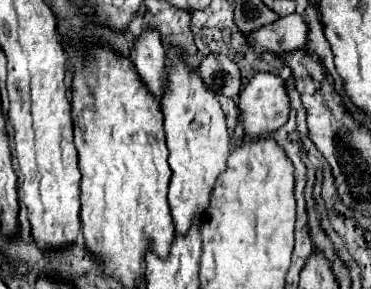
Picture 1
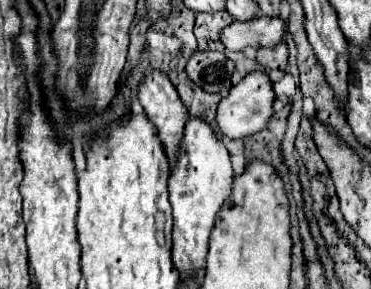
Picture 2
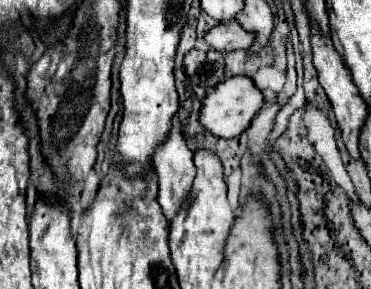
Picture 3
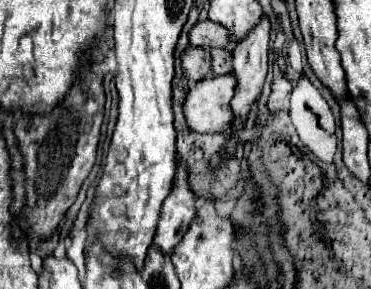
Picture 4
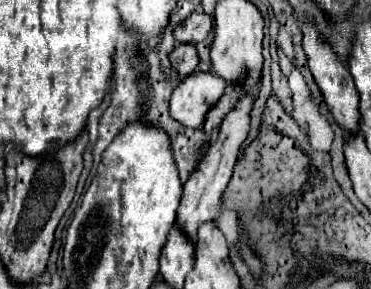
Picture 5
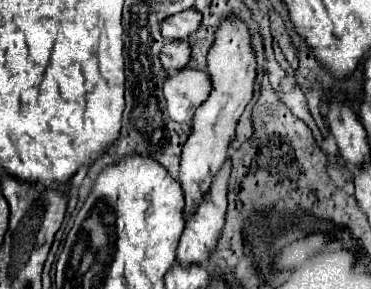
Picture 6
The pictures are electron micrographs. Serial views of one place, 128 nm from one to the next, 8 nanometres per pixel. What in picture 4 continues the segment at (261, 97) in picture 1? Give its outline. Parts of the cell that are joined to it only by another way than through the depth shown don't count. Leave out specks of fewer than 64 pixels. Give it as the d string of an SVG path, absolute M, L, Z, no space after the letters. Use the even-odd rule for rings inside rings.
M206 76L196 82L184 100L184 118L196 132L224 132L232 120L230 100L234 96L234 76Z

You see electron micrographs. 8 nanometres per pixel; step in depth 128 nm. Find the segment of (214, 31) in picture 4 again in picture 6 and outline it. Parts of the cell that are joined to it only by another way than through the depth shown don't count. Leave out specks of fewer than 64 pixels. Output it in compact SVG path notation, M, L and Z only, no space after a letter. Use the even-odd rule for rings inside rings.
M190 8L180 14L172 14L172 16L164 18L164 22L160 24L160 32L162 32L164 40L180 40L180 38L188 38L192 32L196 32L198 26L200 26L200 14L194 12L194 8Z

